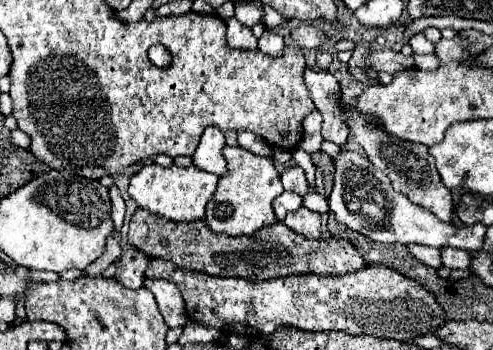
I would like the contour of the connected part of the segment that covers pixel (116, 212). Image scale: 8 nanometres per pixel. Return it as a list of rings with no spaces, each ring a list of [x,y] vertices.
[[[115,184],[109,188],[109,196],[111,196],[111,204],[113,204],[111,216],[113,216],[113,222],[115,222],[115,228],[121,230],[123,220],[125,220],[125,200],[123,200],[123,196],[121,196],[121,192]]]

